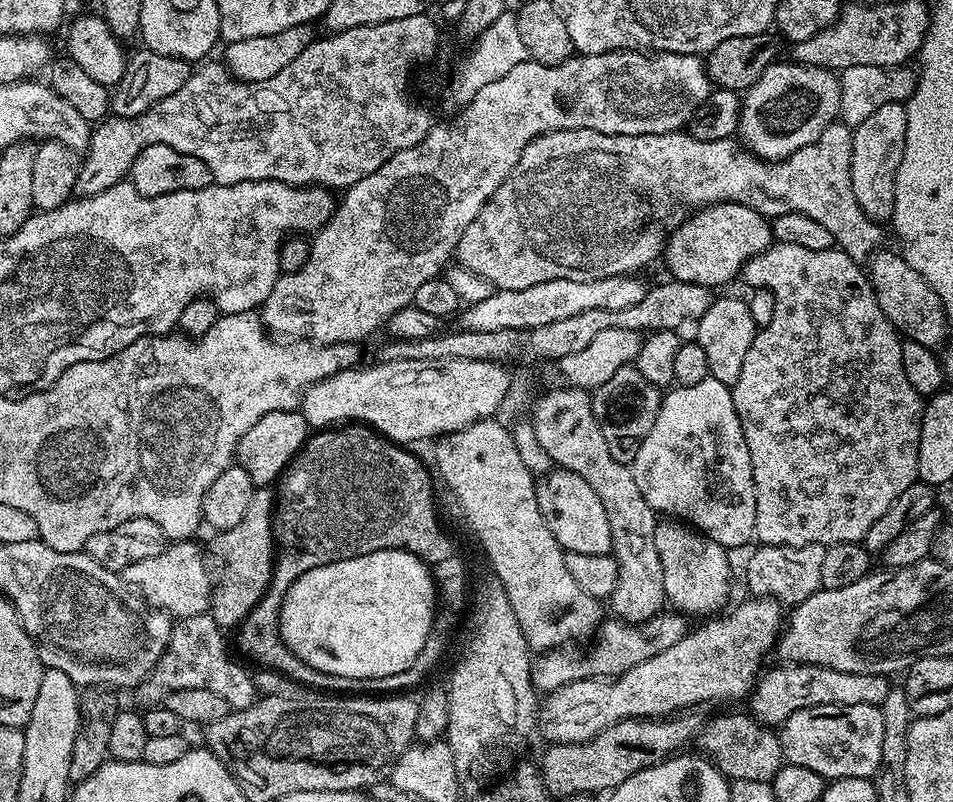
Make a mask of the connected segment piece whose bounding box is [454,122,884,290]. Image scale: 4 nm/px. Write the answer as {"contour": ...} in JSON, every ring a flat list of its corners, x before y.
{"contour":[[833,122,822,130,822,134,810,146,802,146,794,154,790,154,783,162,769,163,753,156,747,150,739,150,735,139,726,140,699,140,697,136,689,134,687,131,667,132,666,134,642,134,641,136,607,136,598,130,586,130,585,128,575,128,574,130,558,130,557,132,547,132,522,150,522,158,510,170,506,182,494,190,494,194,482,206,478,218,466,226,466,230,461,234,456,242,455,259,459,267,470,270,476,276,483,276,489,281,496,290,526,290,526,286,538,286,538,282,550,282,558,278,570,278,571,280,601,280,611,276,626,276,639,273,639,268,647,266,651,260,661,259,666,236,669,230,679,226,680,221,685,219,686,211,699,210,708,207,710,204,741,204,750,206,750,210,758,210,763,216,775,218,787,212,801,212,814,222,822,222,826,230,830,230,833,241,838,245,841,252,850,254,858,262,864,262,871,257,874,250,881,247,884,240,884,232,877,221,872,220,858,206,858,198,854,198,854,190,850,182,850,154,852,153,852,128,843,122]]}

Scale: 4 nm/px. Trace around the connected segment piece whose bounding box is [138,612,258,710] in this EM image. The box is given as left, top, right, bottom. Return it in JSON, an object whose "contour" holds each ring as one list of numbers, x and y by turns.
{"contour":[[208,612,177,619,172,625,172,638,168,641,167,650,147,680,138,686,141,705,156,706,174,691,200,687,224,698,232,710,250,707,258,699,256,684,242,665,235,664,228,657,228,644,224,636,225,633]]}

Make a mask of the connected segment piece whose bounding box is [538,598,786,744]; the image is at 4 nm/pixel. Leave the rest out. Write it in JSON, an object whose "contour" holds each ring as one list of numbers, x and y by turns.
{"contour":[[748,598,729,616,705,619,697,632,689,630,670,650,638,662,638,666,615,679,593,678,563,684,557,692,547,693,539,705,538,727,543,739,552,744,581,744,619,720,667,718,711,700,747,697,765,667,768,651,777,647,786,620,780,611,779,600]]}

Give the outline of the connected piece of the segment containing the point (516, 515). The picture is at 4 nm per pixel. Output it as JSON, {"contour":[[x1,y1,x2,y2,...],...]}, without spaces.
{"contour":[[496,418,475,420,462,430,439,437,435,441,436,468,440,471,445,486,452,491,457,506,464,511,469,530,484,547,484,552,492,563,491,575,504,587,506,598,510,598,514,618,529,649,543,654,554,648,571,645,571,640,587,641,595,637,596,630,602,623,601,601,580,589,578,582,574,582,570,575,570,570,566,570,565,551,554,538,554,534,550,534,550,526,546,526,542,510,538,510,534,474,522,462,511,427,508,424,499,424,498,421]]}

